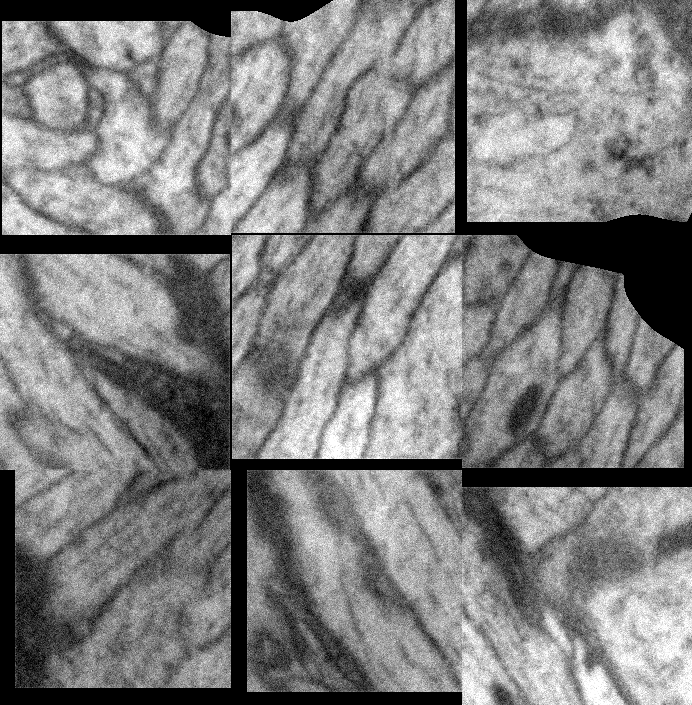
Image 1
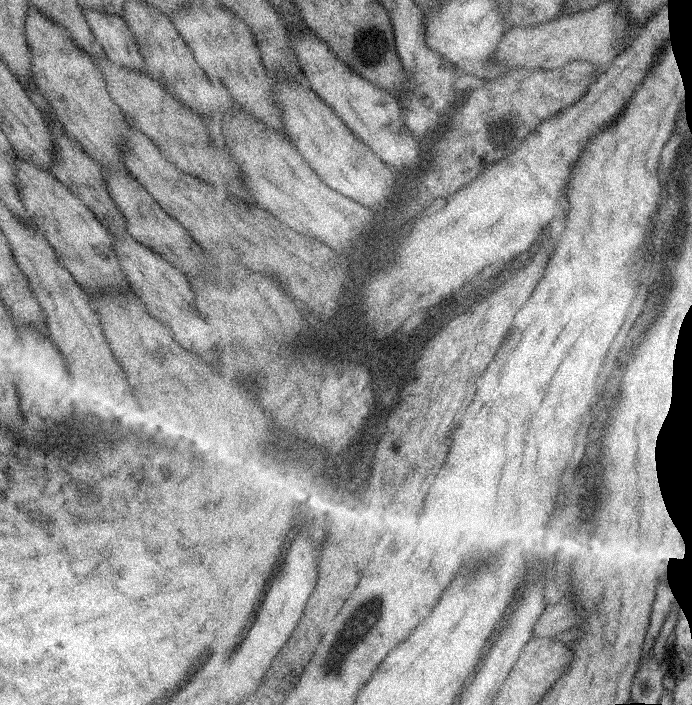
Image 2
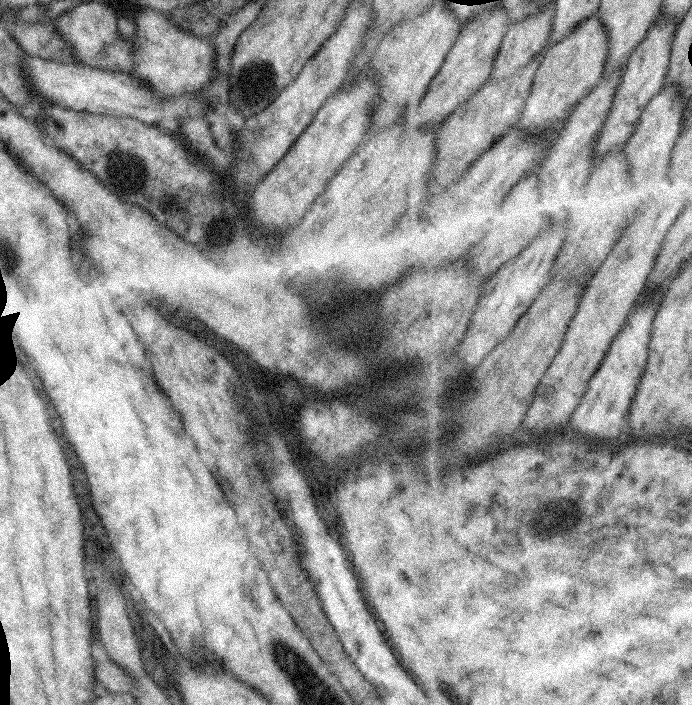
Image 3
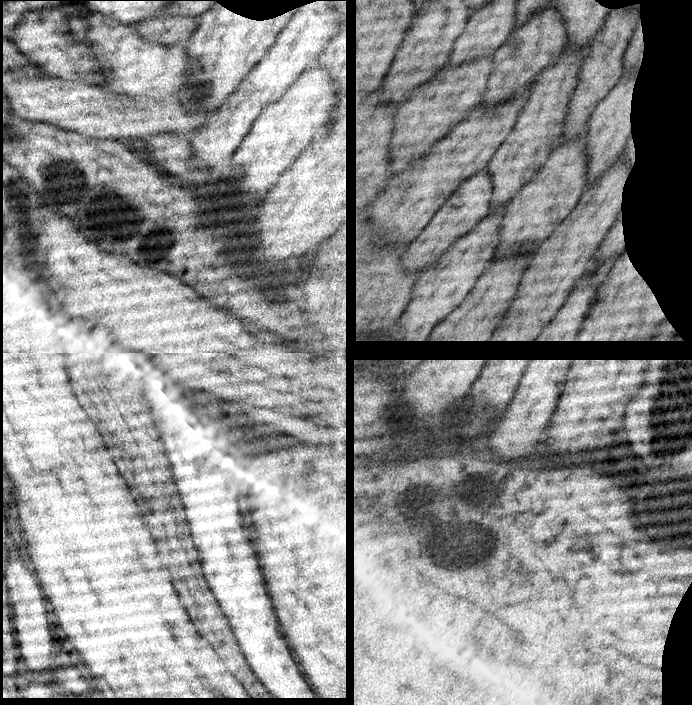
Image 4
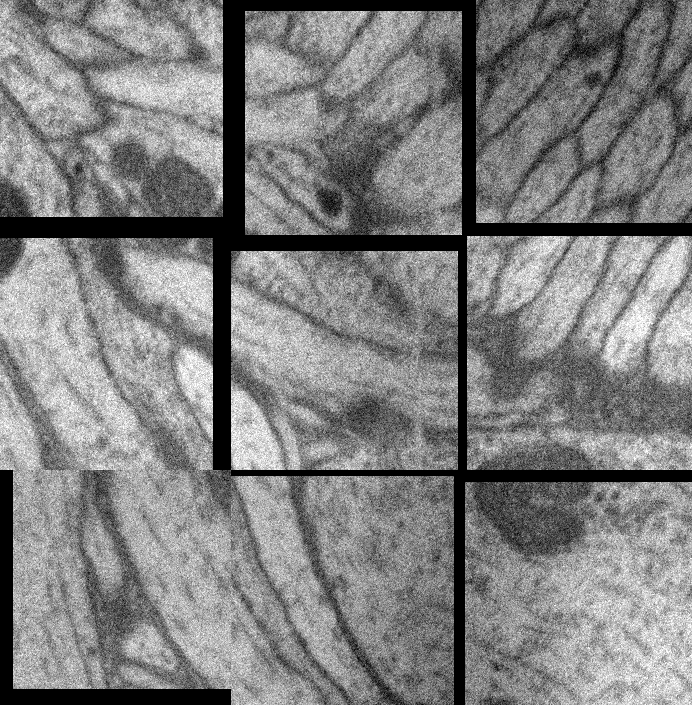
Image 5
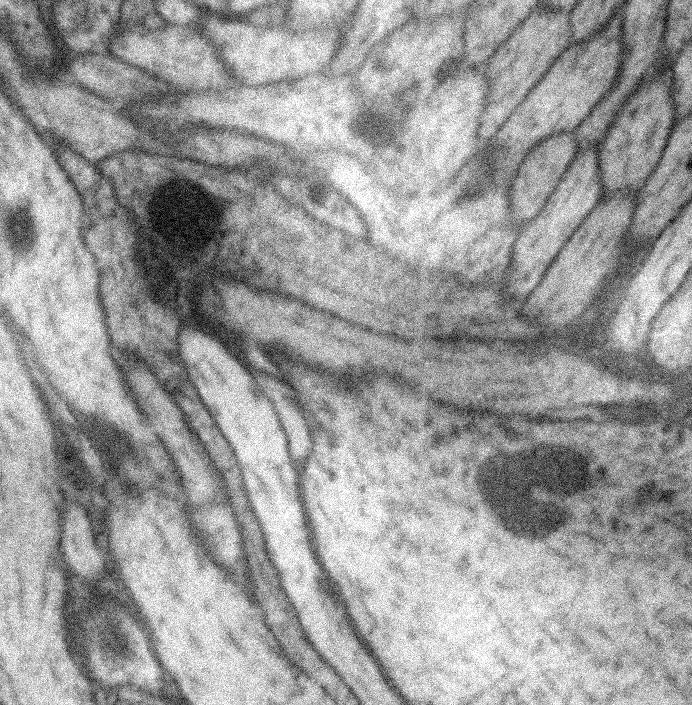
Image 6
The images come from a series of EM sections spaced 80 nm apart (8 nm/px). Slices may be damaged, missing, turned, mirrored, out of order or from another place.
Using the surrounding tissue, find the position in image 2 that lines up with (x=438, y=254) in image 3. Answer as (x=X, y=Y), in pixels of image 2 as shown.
(x=216, y=234)

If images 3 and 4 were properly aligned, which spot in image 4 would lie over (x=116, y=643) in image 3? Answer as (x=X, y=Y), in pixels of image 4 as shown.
(x=34, y=658)

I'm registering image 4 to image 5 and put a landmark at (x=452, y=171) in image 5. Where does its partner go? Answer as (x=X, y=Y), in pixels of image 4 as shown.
(x=372, y=166)

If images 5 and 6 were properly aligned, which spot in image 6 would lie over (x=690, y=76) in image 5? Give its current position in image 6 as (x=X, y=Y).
(x=676, y=88)

